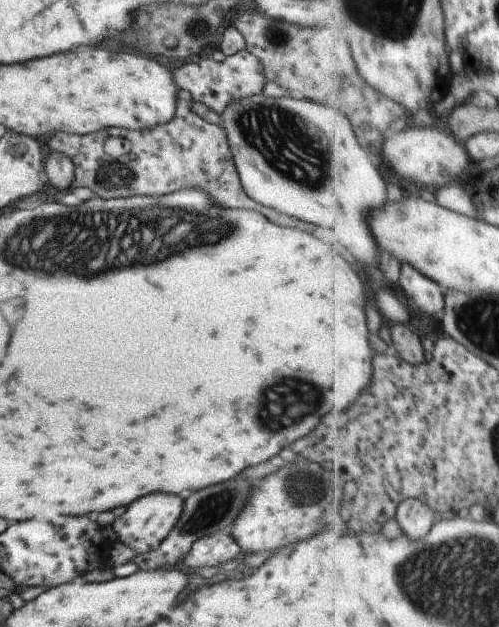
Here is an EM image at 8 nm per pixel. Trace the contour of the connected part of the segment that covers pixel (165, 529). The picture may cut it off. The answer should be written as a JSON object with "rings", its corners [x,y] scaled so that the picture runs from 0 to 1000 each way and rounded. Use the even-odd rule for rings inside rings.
{"rings":[[[301,786],[293,793],[281,793],[265,799],[244,825],[236,825],[228,834],[210,841],[216,855],[226,864],[251,866],[257,872],[269,874],[275,882],[287,884],[317,872],[317,868],[341,850],[353,837],[365,815],[365,796],[357,789],[337,786]]]}

